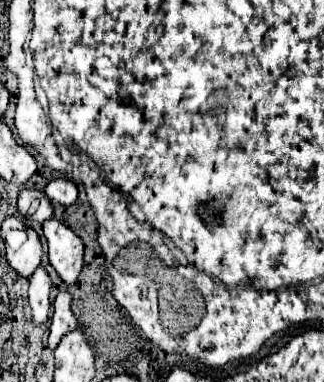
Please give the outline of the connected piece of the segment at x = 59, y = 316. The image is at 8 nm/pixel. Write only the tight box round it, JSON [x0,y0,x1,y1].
[47,291,77,349]

